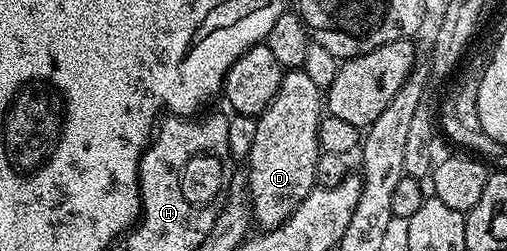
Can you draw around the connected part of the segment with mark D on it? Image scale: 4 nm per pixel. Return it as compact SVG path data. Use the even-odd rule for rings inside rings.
M300 67L288 69L281 79L279 94L271 101L271 106L257 118L257 135L253 142L253 151L249 151L245 162L247 186L251 192L251 216L260 230L266 231L283 224L283 220L316 188L315 172L320 155L317 127L325 115L325 97L321 89L309 79L306 71Z

